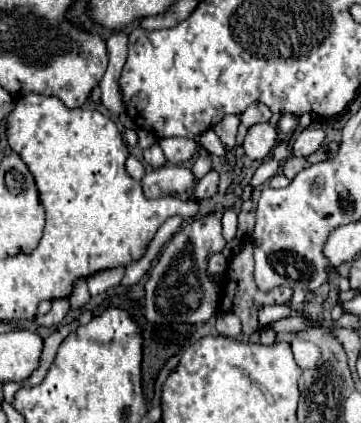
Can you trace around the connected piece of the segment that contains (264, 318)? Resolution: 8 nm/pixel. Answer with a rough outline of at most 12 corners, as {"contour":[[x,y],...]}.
{"contour":[[265,306],[259,324],[265,328],[281,318],[305,316],[291,306]]}

